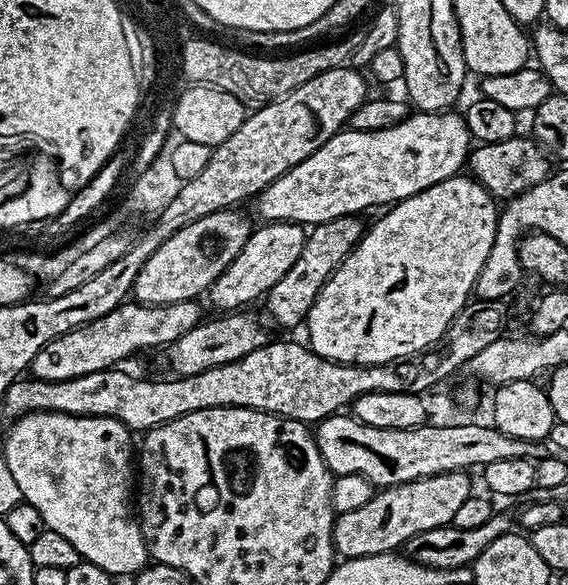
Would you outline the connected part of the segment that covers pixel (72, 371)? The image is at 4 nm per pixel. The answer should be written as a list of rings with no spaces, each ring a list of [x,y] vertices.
[[[197,299],[184,302],[172,302],[171,304],[139,304],[137,302],[123,302],[116,310],[104,314],[104,318],[96,318],[52,342],[48,342],[36,354],[34,361],[30,363],[29,371],[35,380],[67,380],[68,378],[80,378],[84,374],[92,374],[96,370],[104,370],[121,365],[121,360],[129,358],[133,352],[142,352],[145,348],[165,349],[167,344],[176,342],[188,330],[201,324],[204,319],[202,308]]]

